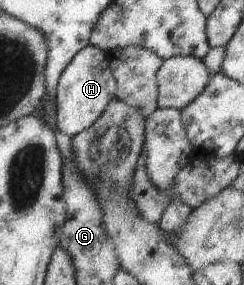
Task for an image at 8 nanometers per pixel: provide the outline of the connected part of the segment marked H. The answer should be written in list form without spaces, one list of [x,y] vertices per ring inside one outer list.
[[[95,45],[85,47],[64,70],[57,89],[58,129],[70,137],[78,135],[96,123],[108,104],[116,98],[117,83],[111,73],[108,52]]]

